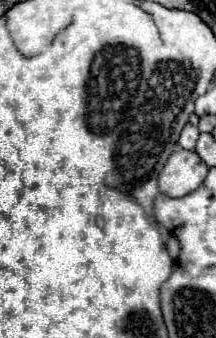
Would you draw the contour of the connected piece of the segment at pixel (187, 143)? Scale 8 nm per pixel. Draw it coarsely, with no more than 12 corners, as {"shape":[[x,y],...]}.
{"shape":[[185,124],[179,146],[193,150],[199,130],[193,124]]}

